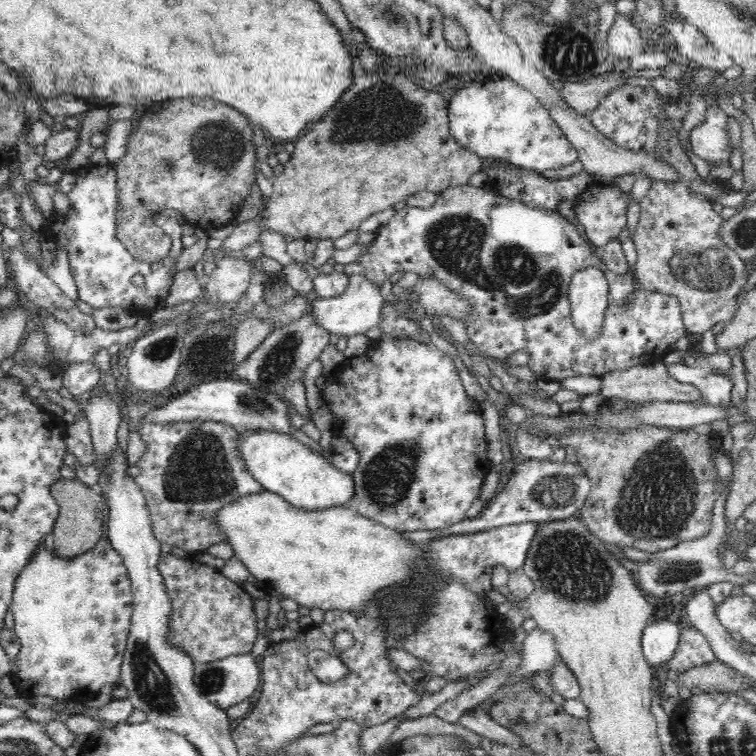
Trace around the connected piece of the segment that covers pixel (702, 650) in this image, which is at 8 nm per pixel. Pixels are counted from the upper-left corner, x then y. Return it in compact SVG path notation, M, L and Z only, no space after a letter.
M686 626L680 629L678 646L671 659L664 663L661 670L686 670L716 660L708 639L696 627Z

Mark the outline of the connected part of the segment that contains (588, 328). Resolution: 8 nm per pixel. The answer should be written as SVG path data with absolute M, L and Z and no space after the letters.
M584 268L571 278L569 301L572 323L588 341L601 336L608 306L608 292L608 279L599 268Z

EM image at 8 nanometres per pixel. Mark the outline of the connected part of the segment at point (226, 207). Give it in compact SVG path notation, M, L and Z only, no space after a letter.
M179 98L163 101L156 110L146 110L141 116L139 122L135 123L134 129L128 138L128 148L124 158L116 164L116 175L118 175L118 199L120 206L116 212L117 235L122 241L127 251L139 262L158 262L168 256L171 250L171 237L169 237L156 223L153 216L156 213L164 213L164 210L172 208L178 210L185 217L185 220L194 227L200 227L205 231L234 223L240 208L246 202L246 196L250 192L252 182L256 179L256 152L254 151L254 141L252 141L252 124L249 123L248 117L240 111L234 110L234 107L226 106L222 102L212 102L210 98Z

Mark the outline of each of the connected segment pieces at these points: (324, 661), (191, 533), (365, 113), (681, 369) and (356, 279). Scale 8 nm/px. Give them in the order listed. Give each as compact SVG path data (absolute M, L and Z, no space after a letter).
M314 649L307 656L307 665L318 680L336 683L348 676L348 667L337 654Z
M194 420L192 422L166 422L154 424L146 422L139 429L141 438L147 444L144 456L137 463L140 472L135 476L140 485L146 507L150 511L154 535L165 548L182 548L188 555L206 551L209 546L225 542L223 532L215 524L216 513L226 505L245 494L266 491L254 477L246 471L246 465L237 451L239 431L225 422Z
M362 68L354 70L354 82L352 86L340 96L340 102L336 102L323 117L320 117L318 122L314 122L312 126L307 128L307 131L302 136L296 138L293 141L295 146L294 151L291 153L289 161L283 166L283 171L279 176L274 176L273 179L273 191L269 193L268 200L263 208L263 211L256 215L252 220L248 220L242 223L237 223L233 228L230 235L223 240L221 249L230 251L244 250L250 244L258 242L260 238L260 229L272 230L272 232L278 232L283 236L290 235L294 239L332 239L335 241L337 238L344 236L348 231L358 231L360 225L366 218L370 218L372 214L376 214L378 211L383 211L392 208L397 202L402 202L420 191L428 191L431 193L440 193L442 190L452 188L452 186L462 186L469 184L468 179L472 174L480 172L482 170L482 158L477 154L470 152L467 148L460 146L460 143L456 142L456 139L450 134L449 116L448 116L448 102L445 102L441 97L435 94L430 87L421 83L419 80L411 80L406 77L405 71L401 71L396 74L384 74L384 70L376 70L374 74L372 72L364 72Z
M681 362L668 365L671 378L680 383L690 384L702 392L702 402L710 405L728 407L731 402L731 390L733 387L729 378L723 375L706 372L702 368L690 368Z
M357 262L346 264L345 273L349 276L348 288L334 298L313 296L310 298L310 314L316 319L316 324L326 329L330 335L362 335L368 330L378 327L382 322L382 305L386 302L380 295L380 286L372 284L363 273L363 268Z

